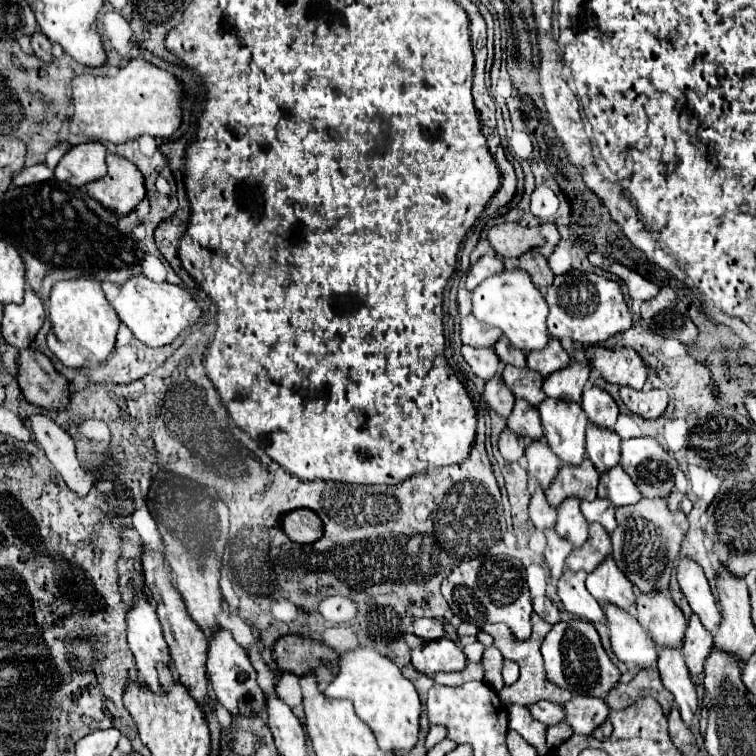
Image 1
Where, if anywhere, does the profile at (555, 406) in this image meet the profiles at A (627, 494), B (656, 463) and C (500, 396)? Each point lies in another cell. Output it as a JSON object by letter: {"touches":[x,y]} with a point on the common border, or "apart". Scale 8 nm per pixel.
{"A":"apart","B":"apart","C":"apart"}

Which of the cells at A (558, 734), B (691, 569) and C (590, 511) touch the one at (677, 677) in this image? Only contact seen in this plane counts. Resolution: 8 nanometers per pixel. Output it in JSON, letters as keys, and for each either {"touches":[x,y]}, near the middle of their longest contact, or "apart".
{"A":"apart","B":"apart","C":"apart"}

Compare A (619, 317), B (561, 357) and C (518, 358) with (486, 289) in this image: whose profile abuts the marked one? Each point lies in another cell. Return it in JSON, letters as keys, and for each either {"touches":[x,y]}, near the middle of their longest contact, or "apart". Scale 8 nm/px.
{"A":{"touches":[547,314]},"B":{"touches":[541,348]},"C":{"touches":[512,343]}}

